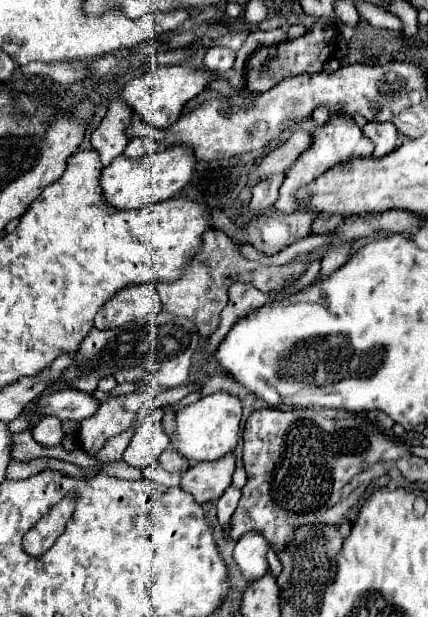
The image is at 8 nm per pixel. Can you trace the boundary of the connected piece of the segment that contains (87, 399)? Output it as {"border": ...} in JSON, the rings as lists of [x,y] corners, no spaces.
{"border":[[[59,390],[43,394],[35,400],[35,414],[39,416],[57,416],[59,420],[75,420],[93,416],[97,410],[97,400],[91,394],[79,390]]]}

